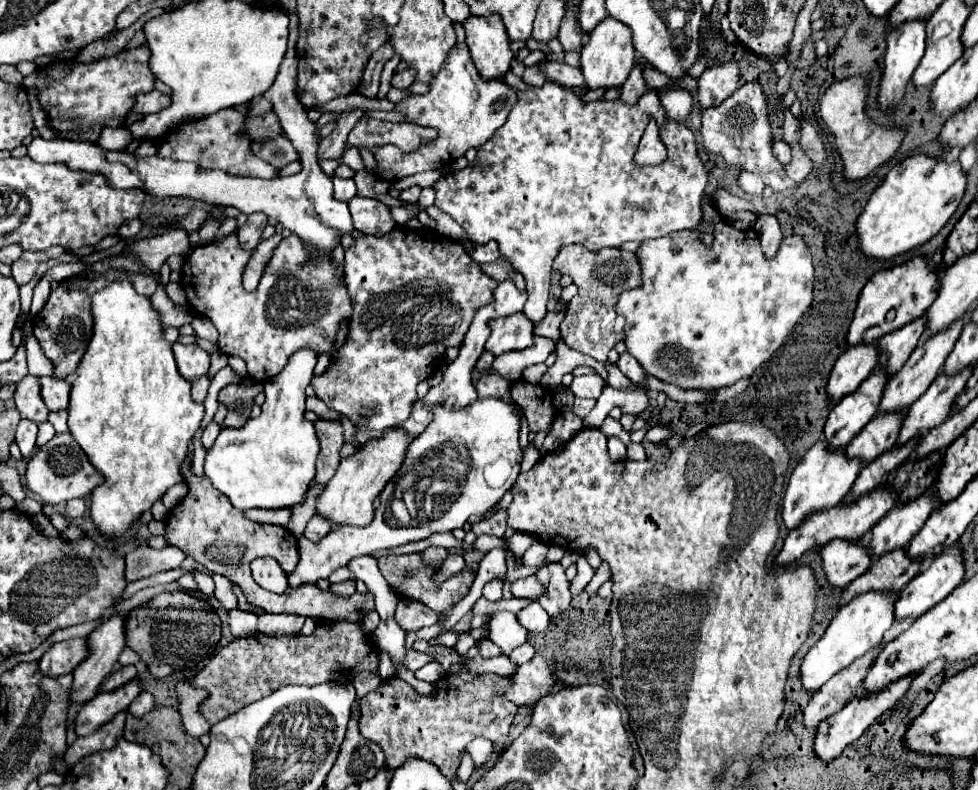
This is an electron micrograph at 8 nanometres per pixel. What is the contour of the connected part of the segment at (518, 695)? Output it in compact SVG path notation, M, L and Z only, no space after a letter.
M534 655L528 663L516 667L514 675L508 677L510 685L504 691L504 697L516 705L526 705L538 701L542 695L550 693L556 685L550 667L542 655Z

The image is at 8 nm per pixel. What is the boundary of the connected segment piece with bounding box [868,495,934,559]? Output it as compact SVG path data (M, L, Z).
M920 497L912 505L896 505L888 511L872 529L872 539L868 551L872 559L882 557L884 553L906 549L914 535L924 527L928 515L934 511L934 497Z

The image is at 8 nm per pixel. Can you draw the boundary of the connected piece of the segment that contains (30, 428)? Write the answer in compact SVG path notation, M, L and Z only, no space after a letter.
M22 419L18 423L18 429L16 429L16 443L22 451L22 457L30 457L36 449L36 435L38 435L38 425L34 421L28 421L28 419Z

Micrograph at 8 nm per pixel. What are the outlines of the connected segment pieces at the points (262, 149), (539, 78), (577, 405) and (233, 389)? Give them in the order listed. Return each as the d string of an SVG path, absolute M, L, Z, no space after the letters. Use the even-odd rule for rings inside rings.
M276 137L272 141L268 139L262 143L256 141L252 145L252 153L276 169L282 169L284 165L288 165L290 161L296 161L296 157L298 157L296 149L292 147L292 143L286 137Z
M534 65L534 67L526 67L526 71L522 73L522 79L524 79L526 83L534 85L534 87L542 87L542 85L546 83L546 77L538 71L536 65Z
M575 398L573 412L580 418L585 418L588 413L594 408L596 400L587 398Z
M250 383L250 385L226 385L220 395L218 395L218 401L228 405L228 415L226 415L226 421L224 425L226 427L240 427L248 421L250 417L250 409L252 409L252 401L254 397L262 391L262 385L260 383Z

